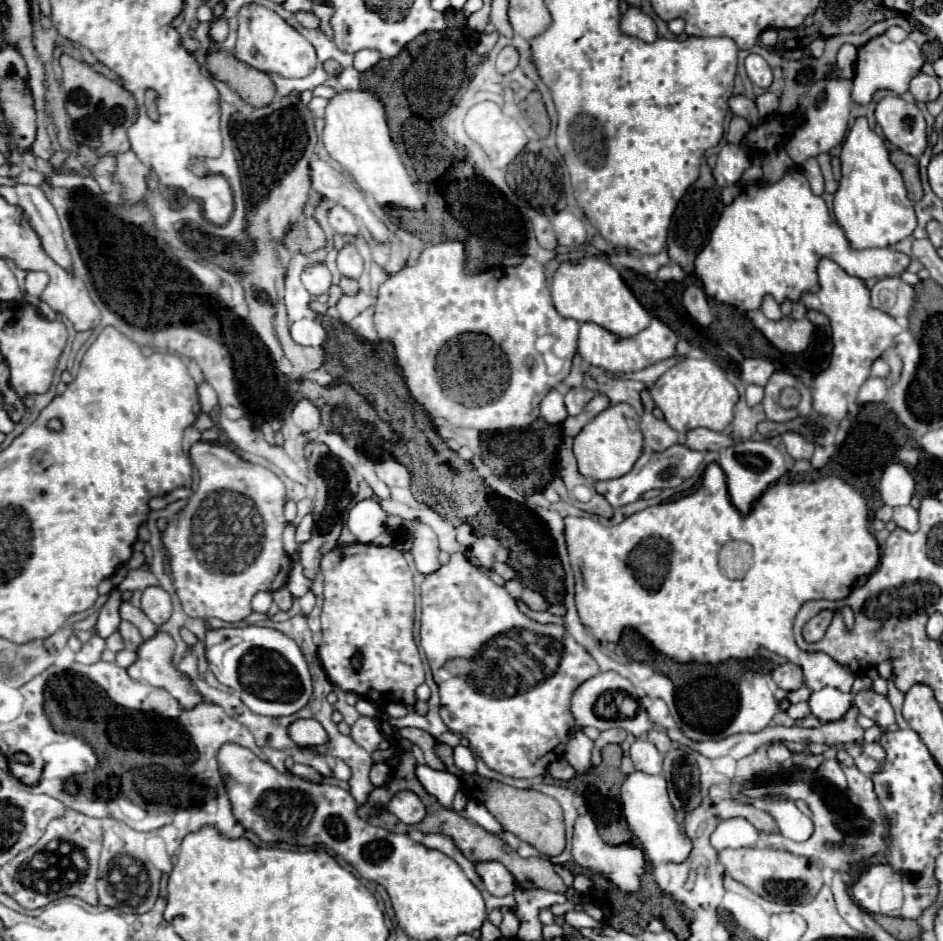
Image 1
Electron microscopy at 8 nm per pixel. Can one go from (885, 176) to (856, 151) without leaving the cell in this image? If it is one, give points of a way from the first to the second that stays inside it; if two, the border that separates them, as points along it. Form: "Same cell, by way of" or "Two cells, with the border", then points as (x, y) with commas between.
Same cell, by way of (871, 152)

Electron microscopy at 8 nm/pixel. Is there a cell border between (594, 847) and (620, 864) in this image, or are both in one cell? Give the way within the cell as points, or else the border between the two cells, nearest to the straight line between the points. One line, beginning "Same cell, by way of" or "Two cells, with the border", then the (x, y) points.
Same cell, by way of (605, 854)

